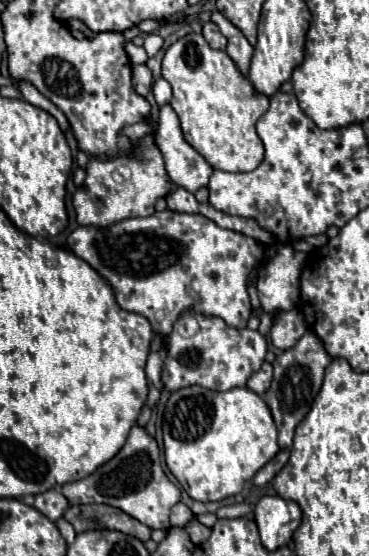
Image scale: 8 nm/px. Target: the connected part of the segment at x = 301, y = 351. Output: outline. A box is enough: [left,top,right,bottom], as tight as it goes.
[266,332,332,448]

